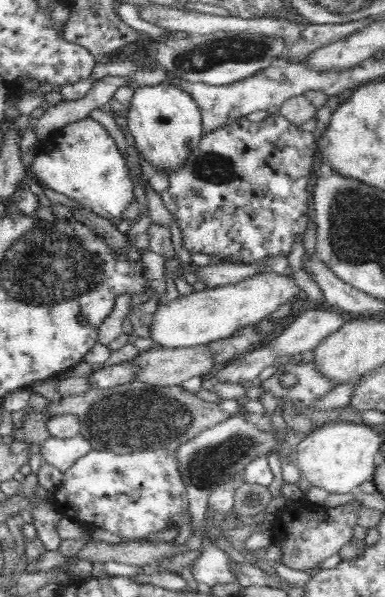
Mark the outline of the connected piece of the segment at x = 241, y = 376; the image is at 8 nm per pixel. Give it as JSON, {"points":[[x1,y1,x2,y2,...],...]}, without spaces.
{"points":[[317,308,316,310,305,310,298,313,291,324,287,325,285,329,269,340,265,346,257,346,257,348,242,354,240,357,233,359,226,365,220,367,220,371,215,376,218,382,226,382,229,384,239,383,243,380,251,381,259,376,259,373,267,366,274,366,278,361,288,359,294,354,303,355,307,350,315,350,320,342,323,342,327,336,337,332,339,328,346,323,343,314,331,308]]}

